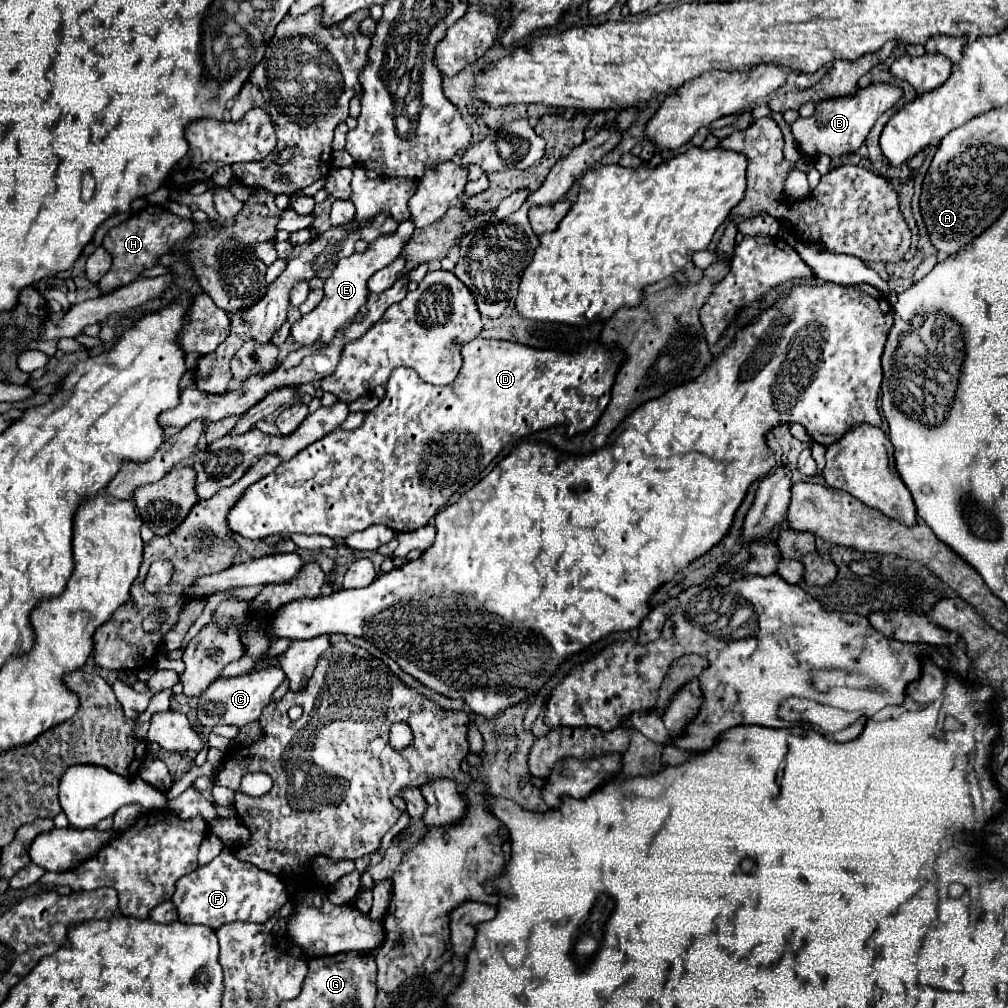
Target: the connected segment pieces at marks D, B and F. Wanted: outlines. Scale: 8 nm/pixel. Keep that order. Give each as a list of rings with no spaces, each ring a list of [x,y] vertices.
[[[475,338],[471,344],[465,344],[461,354],[463,368],[457,380],[447,386],[425,384],[411,368],[397,368],[385,386],[385,398],[367,414],[361,428],[349,432],[341,428],[333,430],[249,486],[227,516],[229,528],[251,540],[273,534],[287,536],[287,532],[347,538],[373,524],[389,526],[395,532],[423,528],[471,476],[493,462],[503,446],[551,426],[565,426],[569,438],[589,432],[611,400],[611,386],[621,364],[621,354],[609,352],[603,346],[566,352],[537,350],[515,342],[485,338]]]
[[[871,84],[867,88],[861,88],[851,98],[837,98],[837,100],[825,100],[817,104],[815,116],[811,118],[799,118],[791,124],[793,138],[803,152],[807,160],[817,160],[821,154],[827,154],[829,158],[839,158],[843,154],[851,154],[859,150],[859,146],[865,142],[867,134],[875,126],[877,118],[891,110],[899,98],[903,96],[903,90],[899,86],[885,86],[885,84]]]
[[[225,846],[207,866],[197,868],[177,882],[171,902],[183,924],[203,924],[217,930],[221,924],[231,922],[265,922],[289,902],[289,894],[279,876],[237,860],[235,850]]]

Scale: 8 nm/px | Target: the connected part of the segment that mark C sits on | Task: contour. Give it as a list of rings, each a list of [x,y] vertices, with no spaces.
[[[279,666],[253,670],[249,674],[241,674],[235,678],[217,678],[203,694],[197,708],[201,726],[213,728],[217,724],[233,724],[233,726],[245,726],[255,720],[259,720],[263,708],[271,702],[271,694],[279,688],[279,684],[285,680],[285,674]]]

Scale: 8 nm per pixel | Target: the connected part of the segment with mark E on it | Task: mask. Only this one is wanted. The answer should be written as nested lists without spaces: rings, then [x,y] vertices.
[[[411,220],[401,222],[395,234],[377,238],[373,244],[369,244],[367,252],[355,252],[349,258],[339,260],[333,274],[325,280],[325,288],[323,288],[325,298],[323,298],[323,302],[313,312],[305,314],[299,322],[295,322],[291,326],[291,338],[301,346],[333,340],[333,336],[337,336],[337,332],[341,332],[343,326],[349,326],[355,320],[355,316],[359,314],[359,308],[367,302],[367,280],[377,270],[385,268],[387,264],[391,264],[401,254],[405,242],[413,236],[413,232],[415,232],[415,224]]]

